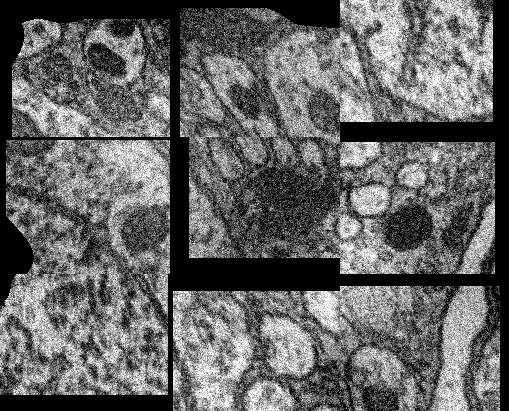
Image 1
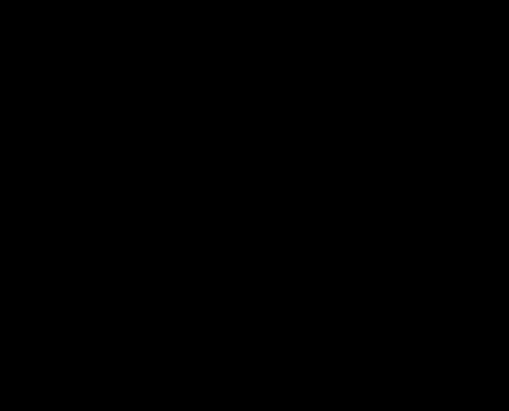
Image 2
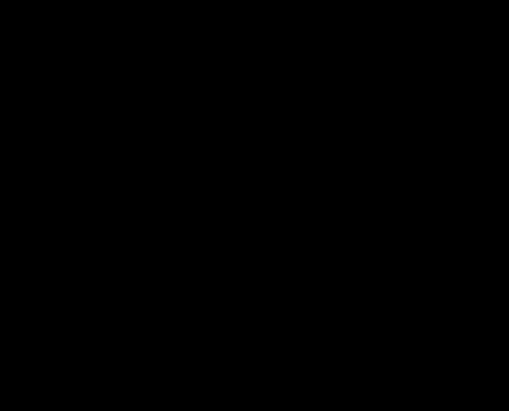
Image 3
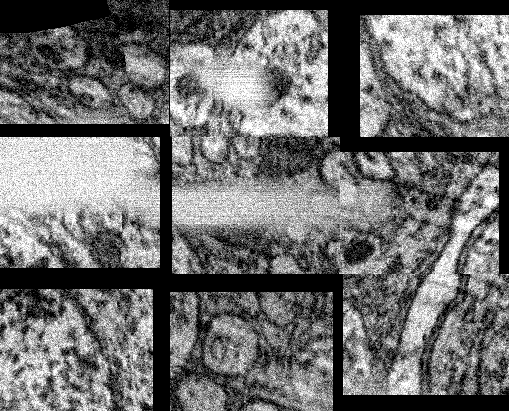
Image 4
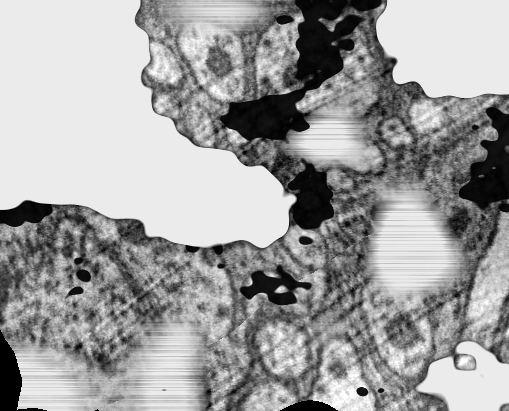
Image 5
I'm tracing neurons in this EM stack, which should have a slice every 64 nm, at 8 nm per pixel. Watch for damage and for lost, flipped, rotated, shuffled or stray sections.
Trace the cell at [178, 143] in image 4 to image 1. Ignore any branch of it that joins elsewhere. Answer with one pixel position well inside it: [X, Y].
[253, 150]

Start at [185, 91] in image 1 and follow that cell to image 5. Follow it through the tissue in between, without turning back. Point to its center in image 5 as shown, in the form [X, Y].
[159, 61]

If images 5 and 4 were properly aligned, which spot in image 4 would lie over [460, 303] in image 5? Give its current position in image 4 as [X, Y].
[396, 323]

